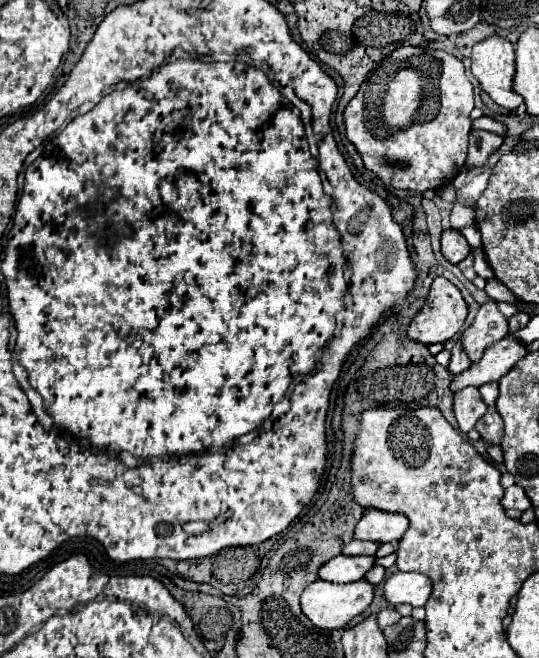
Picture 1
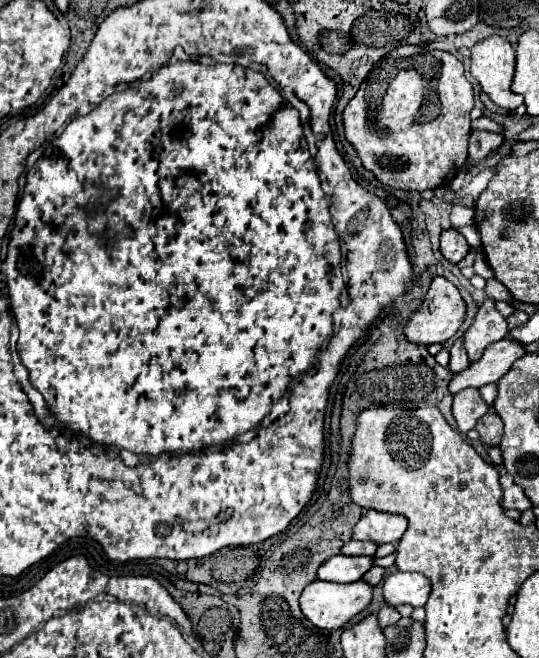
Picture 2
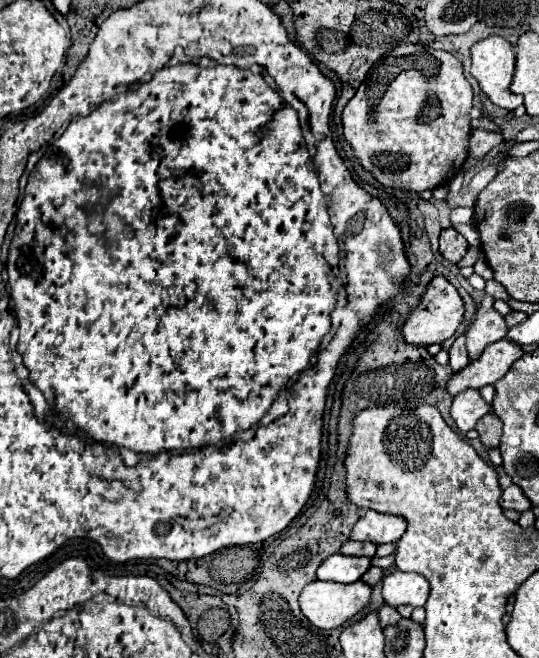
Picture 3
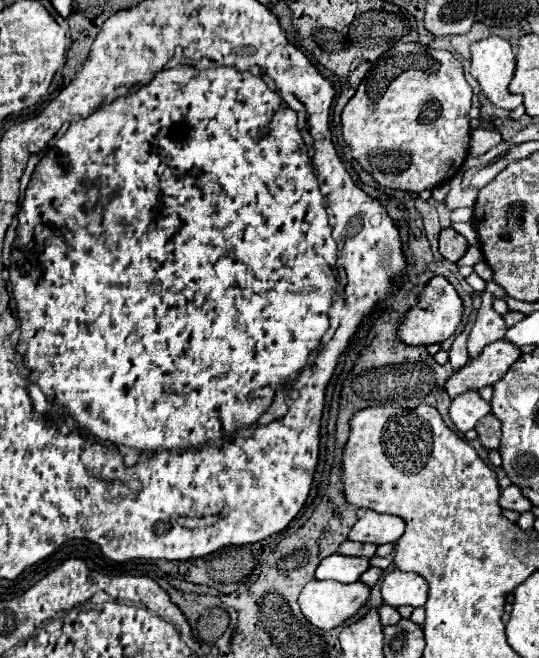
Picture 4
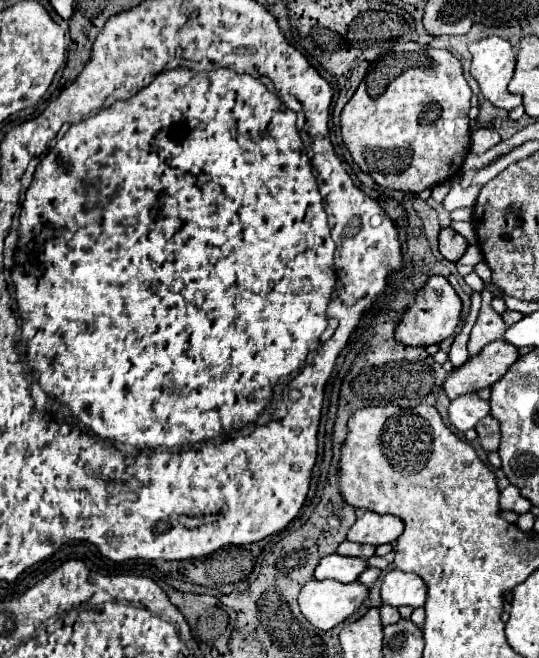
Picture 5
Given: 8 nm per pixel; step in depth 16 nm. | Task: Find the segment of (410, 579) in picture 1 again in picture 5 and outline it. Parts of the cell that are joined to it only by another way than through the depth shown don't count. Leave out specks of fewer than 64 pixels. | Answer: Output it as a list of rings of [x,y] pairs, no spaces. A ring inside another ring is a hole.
[[[390,570],[382,580],[382,600],[388,606],[418,608],[426,602],[428,586],[416,574]]]

